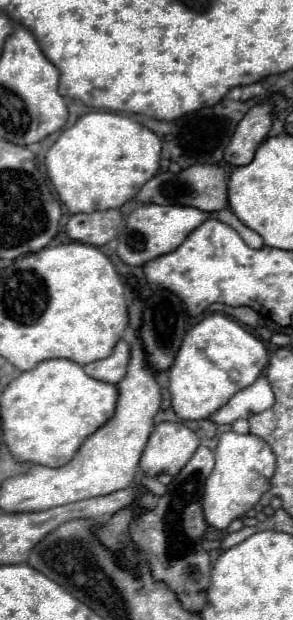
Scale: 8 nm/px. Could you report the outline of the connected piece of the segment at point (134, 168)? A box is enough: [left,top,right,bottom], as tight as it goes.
[46,111,160,213]

